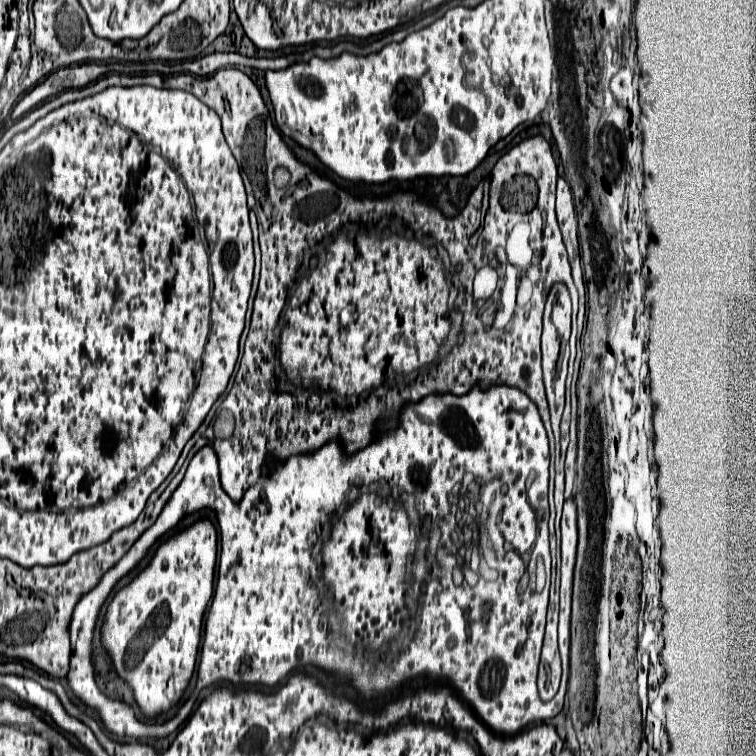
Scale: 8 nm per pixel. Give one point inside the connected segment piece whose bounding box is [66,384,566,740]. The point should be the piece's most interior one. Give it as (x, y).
(267, 606)

